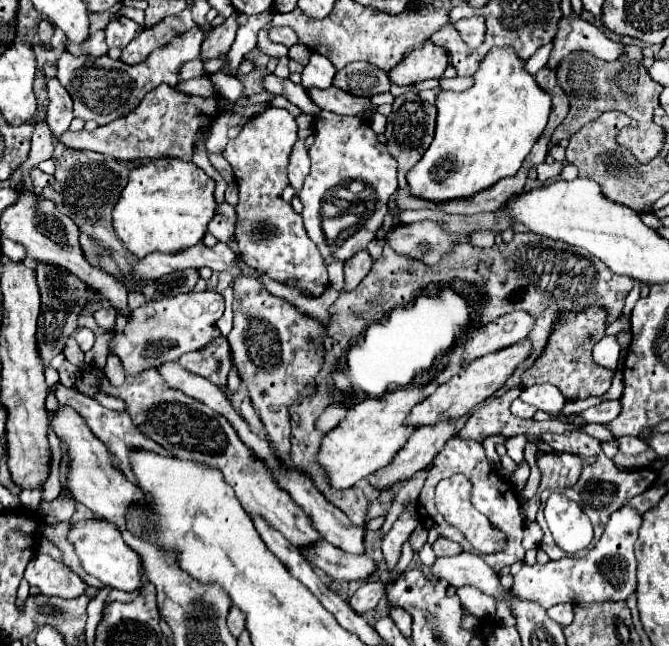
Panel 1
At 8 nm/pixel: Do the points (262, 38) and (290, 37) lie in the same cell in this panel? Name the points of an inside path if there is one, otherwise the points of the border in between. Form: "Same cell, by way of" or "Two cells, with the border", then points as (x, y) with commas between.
Two cells, with the border (272, 27), (268, 33), (269, 38), (273, 42), (276, 42), (277, 44), (283, 44), (283, 46), (287, 46), (287, 48), (289, 48)

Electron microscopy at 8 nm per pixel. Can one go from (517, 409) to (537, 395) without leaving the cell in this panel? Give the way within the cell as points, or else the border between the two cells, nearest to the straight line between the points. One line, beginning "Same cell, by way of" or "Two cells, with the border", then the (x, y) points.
Two cells, with the border (519, 397), (521, 400), (523, 400), (523, 402), (532, 404), (533, 406), (535, 406), (535, 408), (538, 409)

